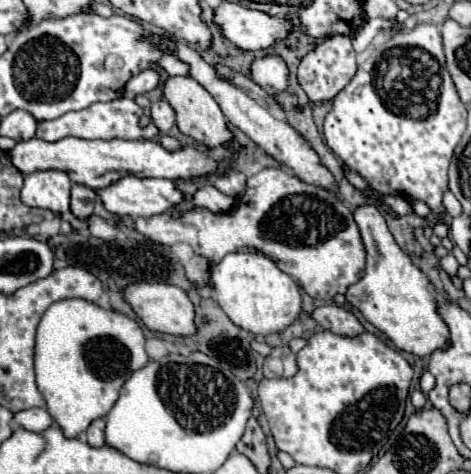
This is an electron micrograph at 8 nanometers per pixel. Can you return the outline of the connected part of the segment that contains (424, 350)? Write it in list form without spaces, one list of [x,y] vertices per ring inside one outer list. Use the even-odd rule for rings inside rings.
[[[366,202],[354,208],[354,220],[360,228],[368,258],[366,274],[348,288],[346,300],[356,306],[370,324],[386,334],[398,350],[416,354],[420,358],[426,358],[436,350],[448,350],[450,330],[438,312],[440,298],[430,288],[430,278],[398,246],[388,230],[384,214],[372,202]]]

